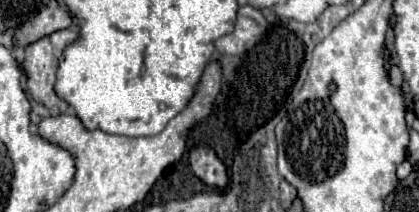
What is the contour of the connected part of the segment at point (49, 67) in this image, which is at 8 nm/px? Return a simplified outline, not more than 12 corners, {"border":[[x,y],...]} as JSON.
{"border":[[57,30],[25,48],[25,88],[49,110],[55,94],[57,62],[77,30]]}

